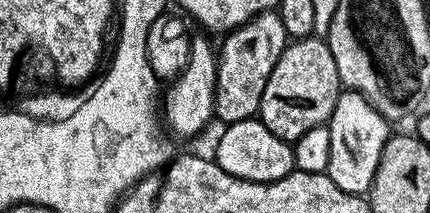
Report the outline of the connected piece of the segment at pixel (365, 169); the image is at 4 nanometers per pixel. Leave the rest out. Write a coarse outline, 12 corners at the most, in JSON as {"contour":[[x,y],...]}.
{"contour":[[341,91],[326,174],[367,193],[390,135],[365,96]]}

